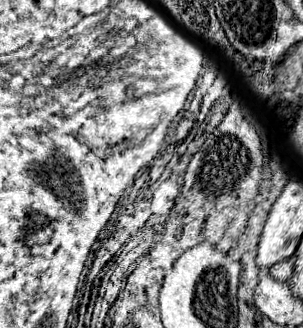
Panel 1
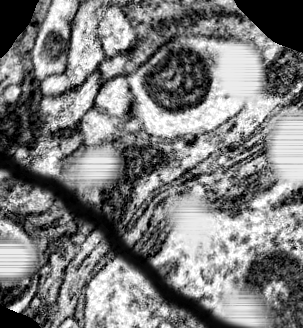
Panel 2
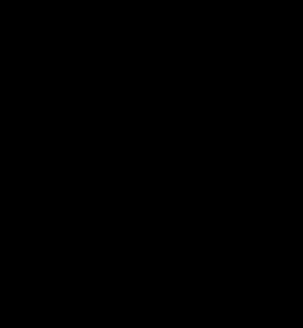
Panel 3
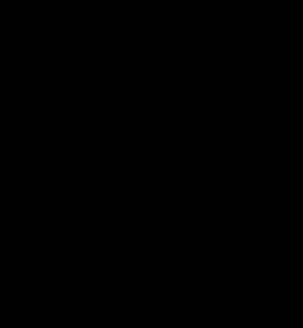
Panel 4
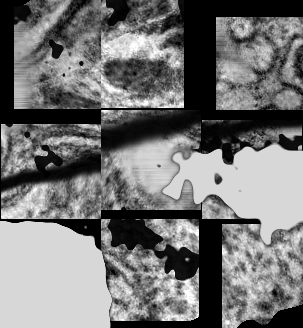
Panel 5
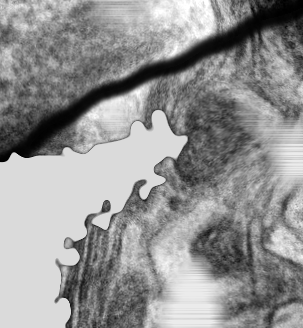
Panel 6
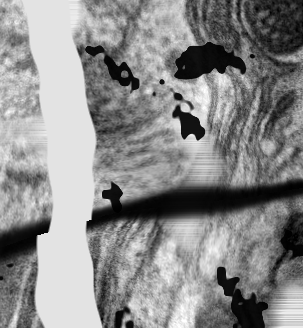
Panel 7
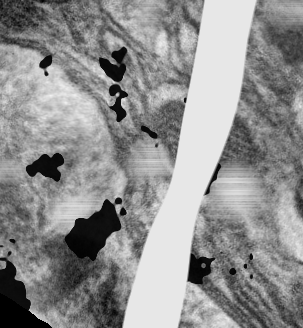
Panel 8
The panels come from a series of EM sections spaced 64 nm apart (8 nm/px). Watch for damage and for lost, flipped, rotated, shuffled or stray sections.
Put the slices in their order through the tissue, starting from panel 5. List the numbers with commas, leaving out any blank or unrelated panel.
5, 7, 1, 8, 6, 2

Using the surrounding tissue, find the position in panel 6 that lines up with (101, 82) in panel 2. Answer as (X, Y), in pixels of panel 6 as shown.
(275, 192)

